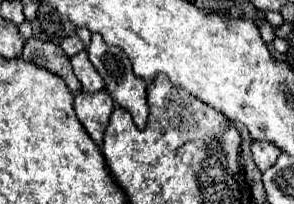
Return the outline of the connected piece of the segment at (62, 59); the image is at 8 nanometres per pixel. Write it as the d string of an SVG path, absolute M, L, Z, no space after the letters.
M32 36L32 38L28 38L24 42L22 58L30 58L30 62L34 62L36 66L42 66L42 68L58 74L60 78L64 78L66 84L68 84L68 88L72 90L72 94L78 94L80 92L82 86L80 86L78 78L72 72L72 66L70 66L68 56L64 54L64 50L58 44L44 42L44 40L38 40L38 38Z

